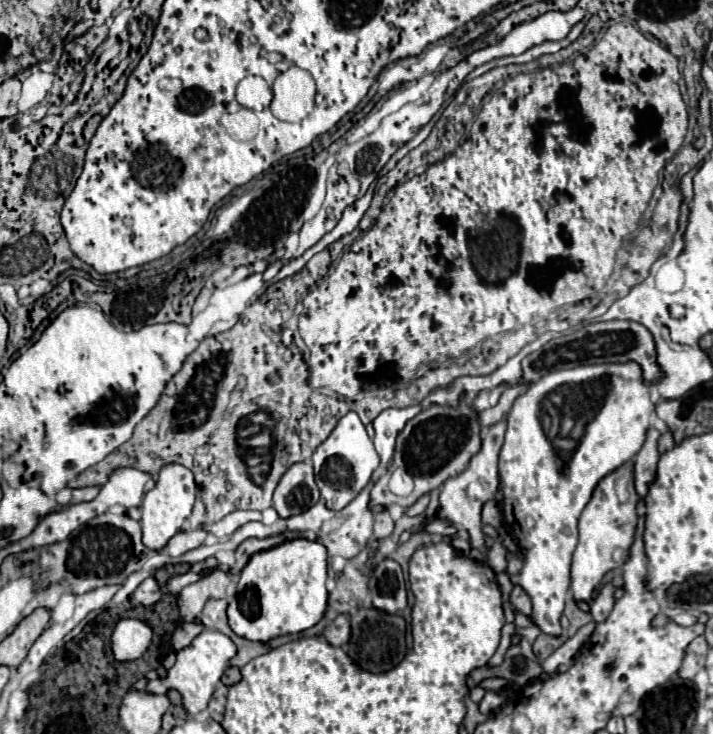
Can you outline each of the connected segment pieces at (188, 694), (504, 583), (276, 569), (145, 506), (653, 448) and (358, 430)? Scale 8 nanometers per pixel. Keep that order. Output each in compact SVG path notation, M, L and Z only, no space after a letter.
M205 629L193 639L193 643L189 647L177 651L175 665L171 669L167 669L165 677L151 681L151 685L147 689L149 691L177 689L181 693L181 699L183 699L183 709L187 711L187 715L195 717L197 713L201 713L207 707L211 693L215 691L215 685L219 683L223 671L229 667L229 659L233 655L235 655L235 643L227 635L223 635L219 631Z
M497 573L497 585L503 593L503 611L505 611L505 619L513 623L513 611L511 611L511 605L509 605L509 593L513 589L513 583L509 579L507 573Z
M291 539L255 553L241 571L237 595L227 607L231 629L251 641L301 633L313 627L327 607L327 549L319 541Z
M167 463L161 467L155 487L145 493L139 509L141 509L141 529L143 529L143 545L149 549L163 549L167 541L181 531L181 523L191 515L193 509L193 473L191 469L179 463Z
M649 429L647 441L643 443L641 451L635 455L635 489L641 499L649 493L649 487L655 481L657 461L659 461L659 451L657 451L659 437L661 437L661 431Z
M349 411L337 421L331 435L313 451L311 459L321 499L325 501L327 509L333 511L345 509L365 489L373 471L379 467L379 455L373 447L373 441L355 411Z

